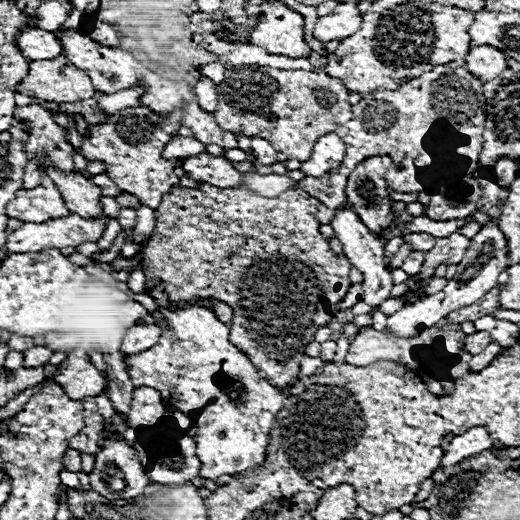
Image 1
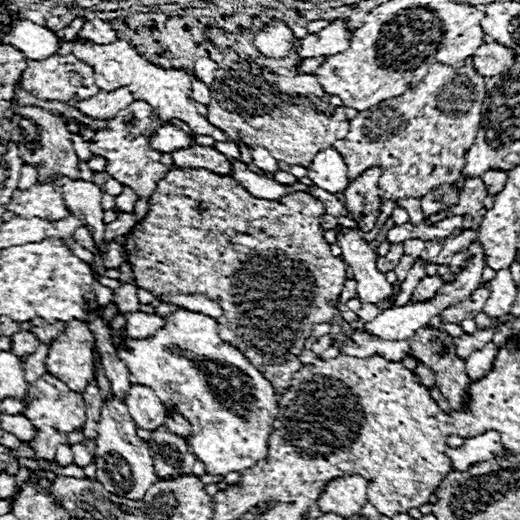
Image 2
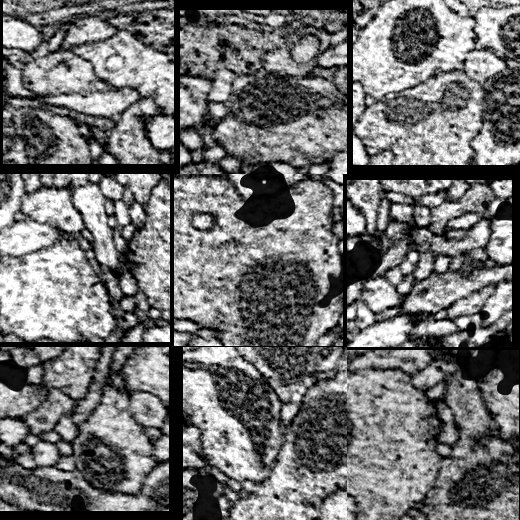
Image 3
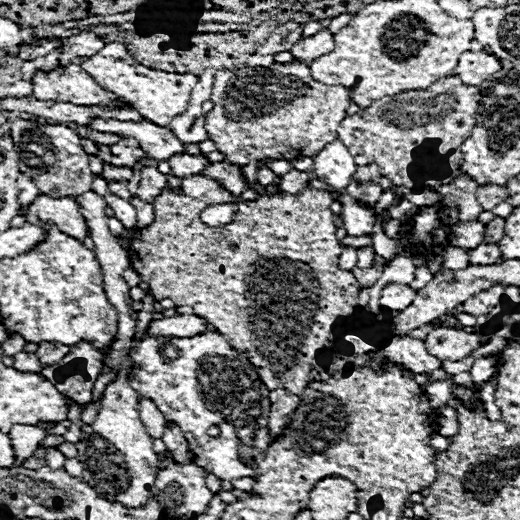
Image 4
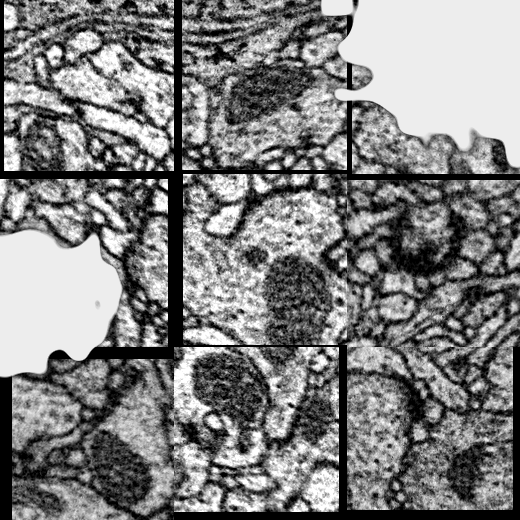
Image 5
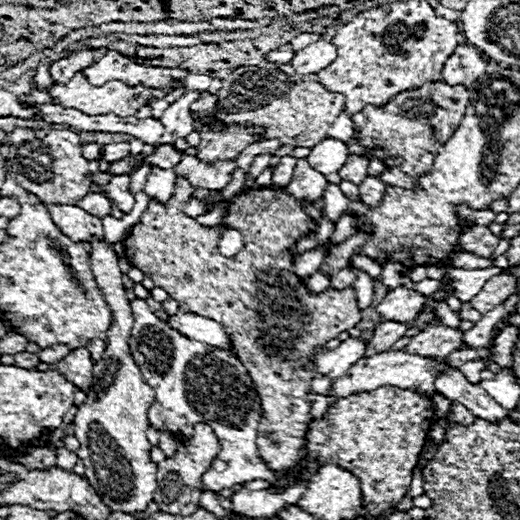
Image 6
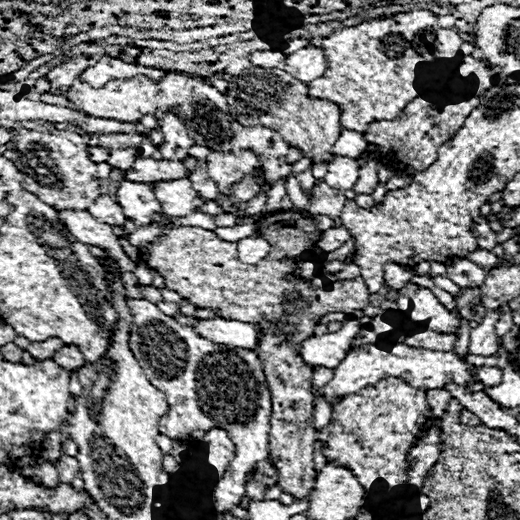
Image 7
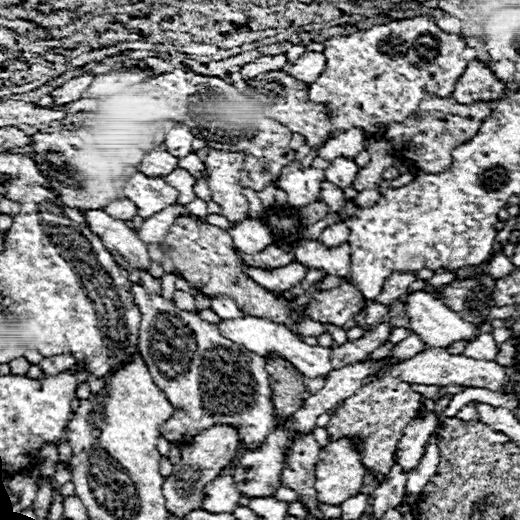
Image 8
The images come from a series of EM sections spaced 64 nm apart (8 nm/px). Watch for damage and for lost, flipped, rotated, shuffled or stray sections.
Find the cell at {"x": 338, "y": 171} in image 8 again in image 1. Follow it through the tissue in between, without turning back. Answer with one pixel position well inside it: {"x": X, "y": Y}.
{"x": 329, "y": 150}

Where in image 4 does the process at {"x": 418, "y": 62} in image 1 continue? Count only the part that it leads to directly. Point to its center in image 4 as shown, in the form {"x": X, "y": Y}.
{"x": 392, "y": 46}

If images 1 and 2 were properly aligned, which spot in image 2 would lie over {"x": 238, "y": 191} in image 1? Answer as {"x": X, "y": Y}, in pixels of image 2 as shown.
{"x": 235, "y": 187}

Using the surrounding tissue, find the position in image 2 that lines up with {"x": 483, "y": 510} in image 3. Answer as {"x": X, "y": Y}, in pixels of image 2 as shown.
{"x": 491, "y": 515}

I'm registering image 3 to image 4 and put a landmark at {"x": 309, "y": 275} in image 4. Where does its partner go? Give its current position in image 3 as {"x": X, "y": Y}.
{"x": 305, "y": 277}

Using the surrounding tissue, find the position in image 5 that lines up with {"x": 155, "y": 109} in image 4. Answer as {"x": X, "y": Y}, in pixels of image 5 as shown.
{"x": 155, "y": 110}

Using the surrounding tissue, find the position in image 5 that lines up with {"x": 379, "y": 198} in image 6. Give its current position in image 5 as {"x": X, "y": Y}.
{"x": 388, "y": 202}

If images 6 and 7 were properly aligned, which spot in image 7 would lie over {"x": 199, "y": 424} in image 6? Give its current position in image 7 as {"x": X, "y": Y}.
{"x": 214, "y": 430}

